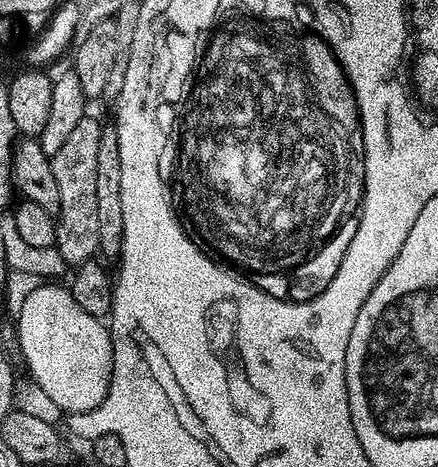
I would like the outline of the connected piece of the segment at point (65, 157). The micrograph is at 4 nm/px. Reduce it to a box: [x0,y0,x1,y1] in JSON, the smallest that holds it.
[51,115,102,266]

